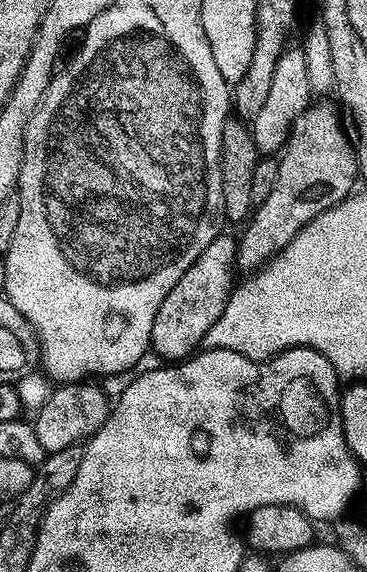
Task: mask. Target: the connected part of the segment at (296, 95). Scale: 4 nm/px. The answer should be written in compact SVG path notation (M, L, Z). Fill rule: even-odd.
M286 45L277 58L267 101L263 103L259 116L255 116L251 123L253 139L262 155L273 156L284 150L285 143L289 140L289 134L293 131L293 123L310 109L312 98L315 98L315 91L311 88L311 80L307 77L305 51L300 45Z

